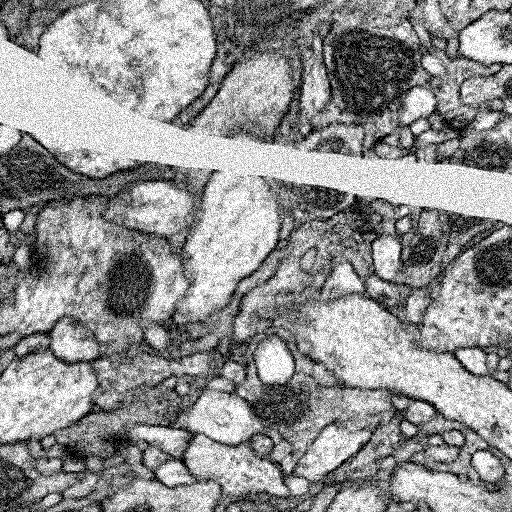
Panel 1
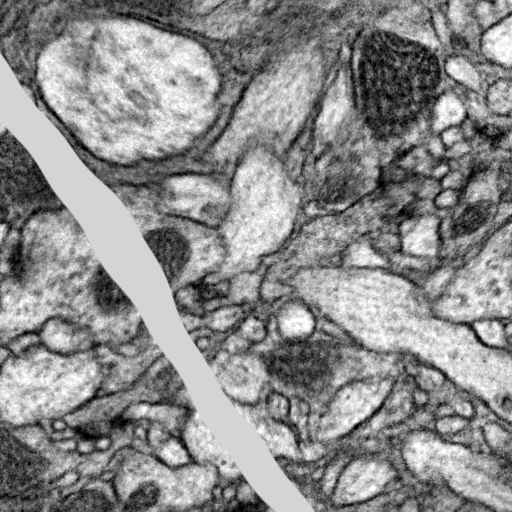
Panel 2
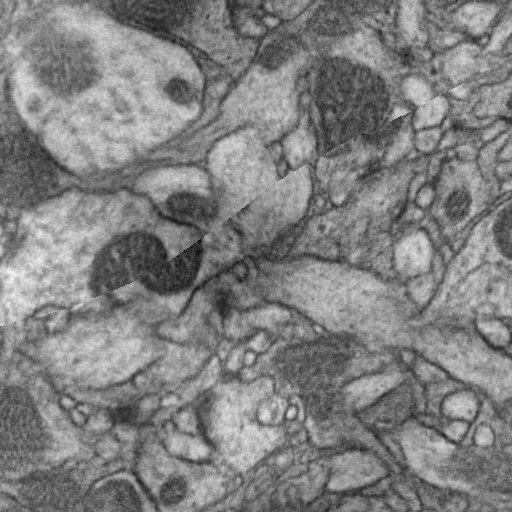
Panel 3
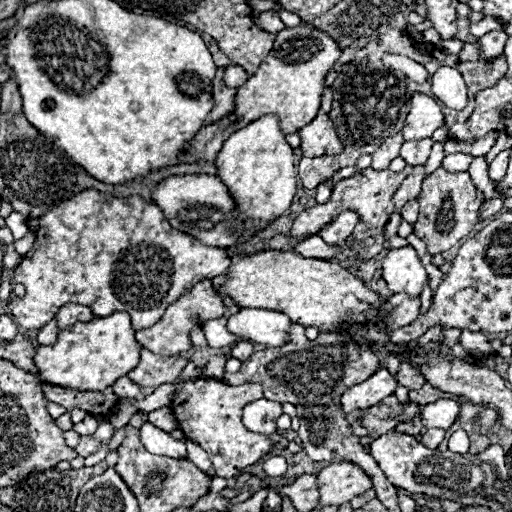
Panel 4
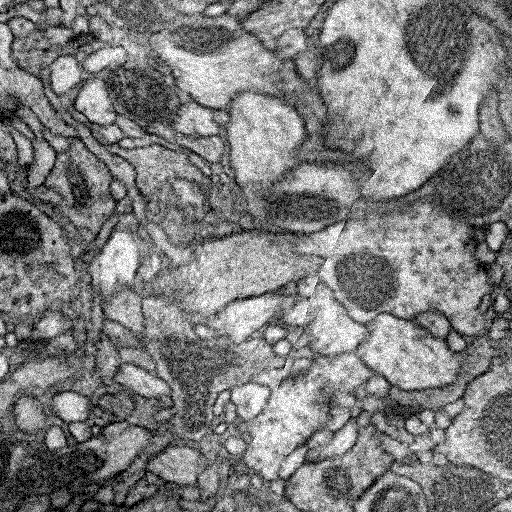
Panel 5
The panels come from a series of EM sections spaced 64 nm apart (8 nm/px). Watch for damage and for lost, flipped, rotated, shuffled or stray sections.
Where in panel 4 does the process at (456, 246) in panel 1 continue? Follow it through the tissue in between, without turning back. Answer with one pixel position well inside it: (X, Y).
(504, 141)

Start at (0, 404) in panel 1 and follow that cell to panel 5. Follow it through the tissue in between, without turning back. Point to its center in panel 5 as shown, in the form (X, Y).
(403, 352)

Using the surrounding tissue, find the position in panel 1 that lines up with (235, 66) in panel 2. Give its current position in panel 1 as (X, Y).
(230, 36)

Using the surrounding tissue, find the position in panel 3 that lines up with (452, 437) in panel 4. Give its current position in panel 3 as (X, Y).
(477, 430)

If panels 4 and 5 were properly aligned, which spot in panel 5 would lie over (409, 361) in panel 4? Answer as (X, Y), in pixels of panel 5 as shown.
(106, 355)

